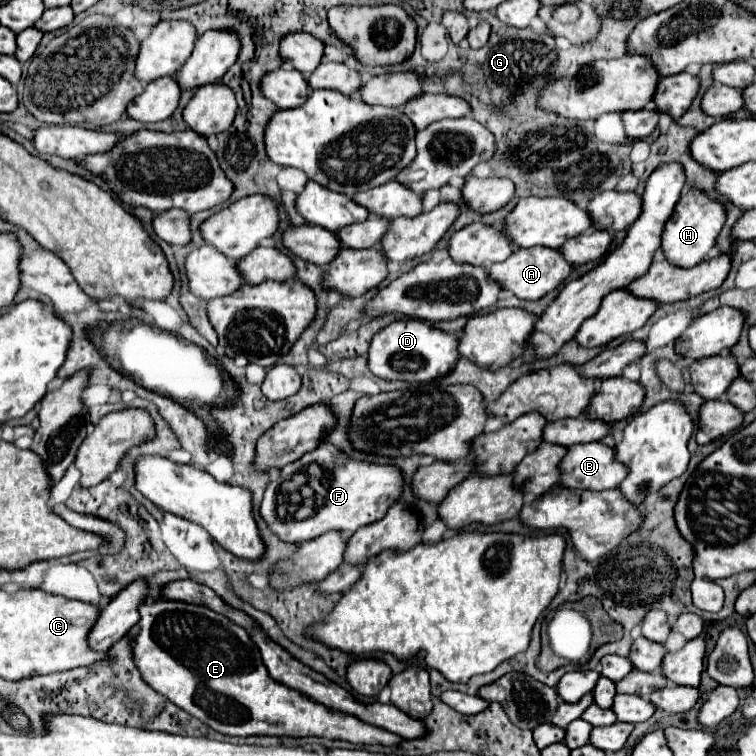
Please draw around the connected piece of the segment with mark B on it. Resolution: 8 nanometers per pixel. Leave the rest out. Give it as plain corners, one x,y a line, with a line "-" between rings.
594,442
590,446
570,446
570,450
566,452
566,458
560,460
558,484
572,490
600,492
600,490
618,488
622,478
626,478
626,474
628,474
626,466
622,466
620,462
614,462
614,450
608,448
606,444

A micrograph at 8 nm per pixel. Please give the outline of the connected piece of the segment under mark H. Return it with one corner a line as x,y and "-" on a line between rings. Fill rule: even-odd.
688,190
688,194
684,194
678,200
670,220
664,226
664,234
662,234
664,258
678,268
696,266
704,258
704,254
716,244
716,236
722,230
724,220
726,220
726,212
722,204
708,200
704,194
698,194
698,190

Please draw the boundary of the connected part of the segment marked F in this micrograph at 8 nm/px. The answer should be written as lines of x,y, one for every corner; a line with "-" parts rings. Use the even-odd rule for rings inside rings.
320,444
316,450
304,454
300,460
284,466
280,470
280,476
268,484
262,506
260,506
260,514
266,526
282,542
302,544
330,530
338,530
348,536
348,534
354,534
362,526
378,522
380,518
384,518
386,510
398,500
400,494
402,494
402,472
398,468
390,464
368,464
368,462
358,462
358,460
346,460
346,456
338,452
338,448
330,444
-
312,466
316,466
318,474
310,472

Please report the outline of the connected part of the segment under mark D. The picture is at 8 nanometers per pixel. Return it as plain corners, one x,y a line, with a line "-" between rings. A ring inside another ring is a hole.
396,320
382,328
370,342
368,368
382,380
406,380
406,382
430,382
446,376
458,360
458,338
434,328
422,320

